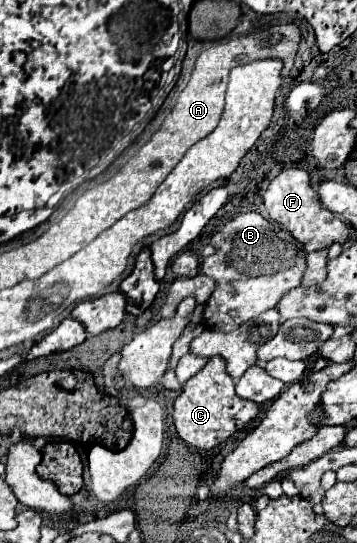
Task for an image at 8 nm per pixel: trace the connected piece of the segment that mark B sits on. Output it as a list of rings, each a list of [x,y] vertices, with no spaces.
[[[242,213],[234,217],[214,233],[210,245],[216,249],[216,253],[202,259],[200,273],[216,281],[216,289],[204,307],[204,325],[212,331],[234,331],[248,319],[254,319],[260,313],[276,307],[284,293],[300,285],[302,273],[306,269],[306,251],[302,249],[302,245],[298,245],[298,241],[294,241],[294,237],[286,233],[286,229],[266,221],[260,213]]]

